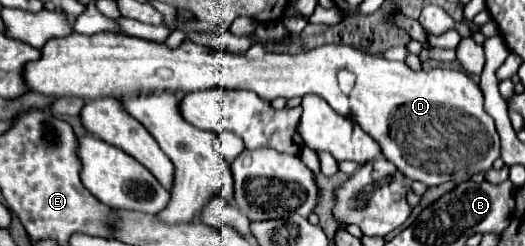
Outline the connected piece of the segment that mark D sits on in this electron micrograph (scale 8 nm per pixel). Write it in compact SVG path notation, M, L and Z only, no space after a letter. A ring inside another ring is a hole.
M70 33L62 39L50 39L42 47L42 59L28 63L24 71L26 83L32 91L54 95L54 97L124 97L124 95L140 95L146 91L178 91L184 95L188 91L226 87L226 89L248 89L258 93L262 99L276 97L302 97L302 95L318 95L322 97L336 113L354 111L360 127L378 139L382 153L390 159L410 181L422 181L430 187L442 185L446 181L464 181L464 173L472 171L484 173L488 171L496 159L500 159L500 137L494 127L494 119L484 111L484 95L478 83L474 83L466 73L454 69L420 69L414 71L402 61L386 61L380 55L362 55L362 51L354 51L354 47L338 47L324 45L312 51L304 51L298 55L269 52L265 46L254 45L246 53L220 53L210 51L208 47L196 45L190 39L182 43L178 49L168 49L164 43L152 43L138 37L116 35L116 33L96 33L96 35L80 35ZM346 67L356 75L356 85L350 93L342 93L338 85L338 71Z

